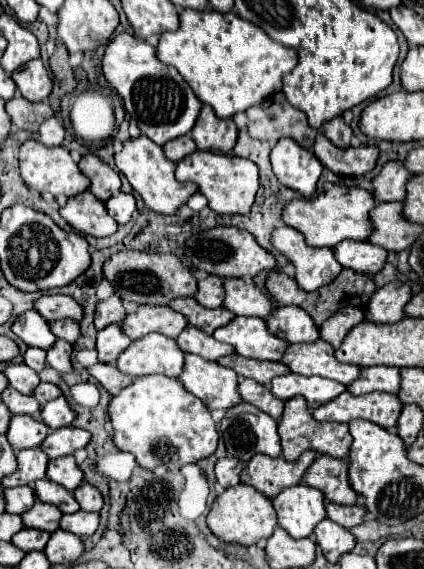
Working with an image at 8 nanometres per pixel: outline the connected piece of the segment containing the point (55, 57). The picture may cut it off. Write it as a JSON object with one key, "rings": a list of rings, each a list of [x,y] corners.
{"rings":[[[57,42],[57,48],[55,48],[55,52],[51,54],[49,64],[51,64],[53,74],[59,78],[61,88],[75,90],[75,78],[73,78],[71,66],[69,66],[69,52],[67,52],[67,48],[65,48],[61,42]]]}

